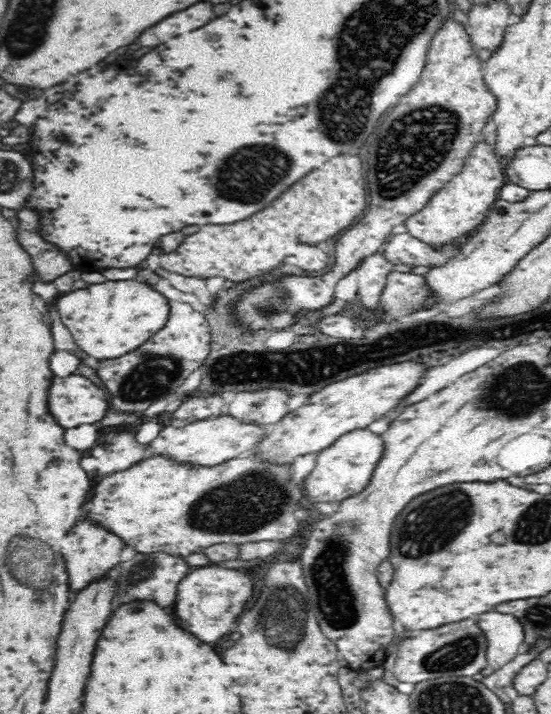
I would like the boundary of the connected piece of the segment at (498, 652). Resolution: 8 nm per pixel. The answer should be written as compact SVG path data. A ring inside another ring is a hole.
M486 612L478 616L478 629L487 642L487 665L494 671L503 668L522 651L524 631L514 616Z

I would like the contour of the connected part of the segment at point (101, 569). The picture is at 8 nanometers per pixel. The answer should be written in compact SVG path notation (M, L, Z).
M90 516L77 520L59 549L63 556L70 587L79 591L96 577L108 573L115 564L120 563L120 557L118 556L120 556L120 550L124 544L122 537L115 535L106 527L102 527L102 524L90 519Z

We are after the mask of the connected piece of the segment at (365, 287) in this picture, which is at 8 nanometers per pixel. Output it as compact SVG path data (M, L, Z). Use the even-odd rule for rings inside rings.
M382 251L366 256L358 266L358 289L364 308L379 311L381 294L386 286L387 276L394 270Z

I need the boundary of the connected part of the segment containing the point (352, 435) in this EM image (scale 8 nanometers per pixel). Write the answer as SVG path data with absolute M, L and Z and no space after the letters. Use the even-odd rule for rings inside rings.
M368 427L354 429L352 432L340 435L334 444L322 450L315 469L311 470L303 480L308 508L316 502L343 501L362 492L370 484L383 452L384 437Z

